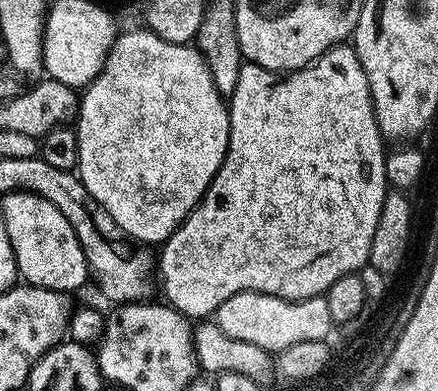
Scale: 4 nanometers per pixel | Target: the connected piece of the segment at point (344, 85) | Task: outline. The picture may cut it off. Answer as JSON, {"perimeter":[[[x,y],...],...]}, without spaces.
{"perimeter":[[[341,43],[333,49],[327,49],[318,59],[301,69],[293,69],[281,75],[271,69],[264,69],[255,63],[244,63],[240,66],[238,83],[230,95],[228,105],[228,150],[210,183],[204,197],[194,206],[192,212],[181,221],[163,242],[160,253],[160,285],[164,288],[163,300],[189,319],[208,319],[215,314],[226,299],[236,293],[269,293],[275,297],[284,297],[287,301],[304,301],[307,297],[318,297],[327,293],[328,288],[342,275],[354,273],[368,264],[370,243],[382,215],[384,197],[390,191],[386,175],[385,138],[382,136],[376,112],[372,106],[370,87],[366,71],[358,59],[351,44]]]}

